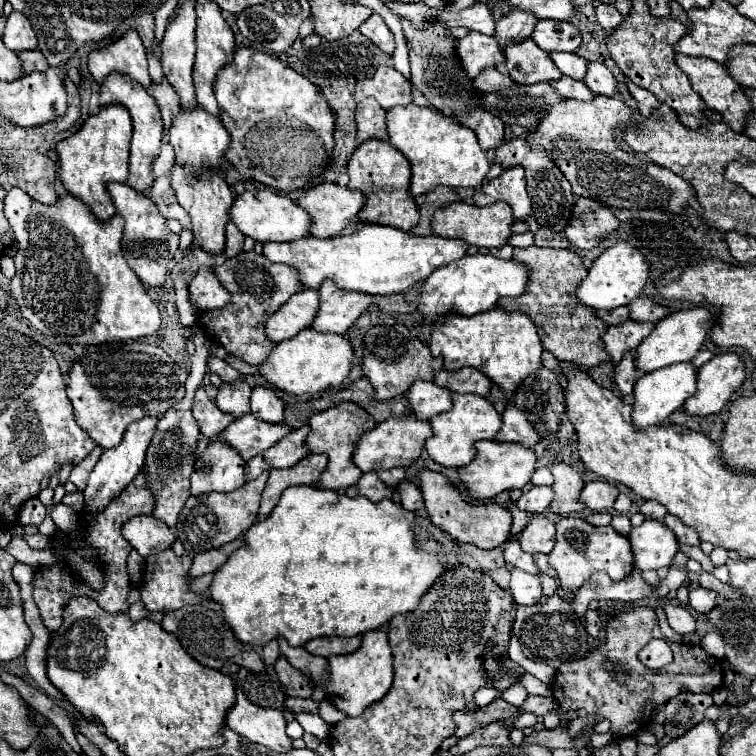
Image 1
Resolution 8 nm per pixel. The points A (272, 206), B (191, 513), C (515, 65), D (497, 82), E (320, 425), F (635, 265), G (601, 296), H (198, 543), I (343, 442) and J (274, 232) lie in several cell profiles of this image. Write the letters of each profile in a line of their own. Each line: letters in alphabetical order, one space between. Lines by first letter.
A J
B H
C
D
E I
F G

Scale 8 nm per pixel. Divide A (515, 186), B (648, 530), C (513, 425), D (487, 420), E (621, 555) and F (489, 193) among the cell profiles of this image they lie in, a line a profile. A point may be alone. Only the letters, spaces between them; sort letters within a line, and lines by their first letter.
A F
B
C
D
E

